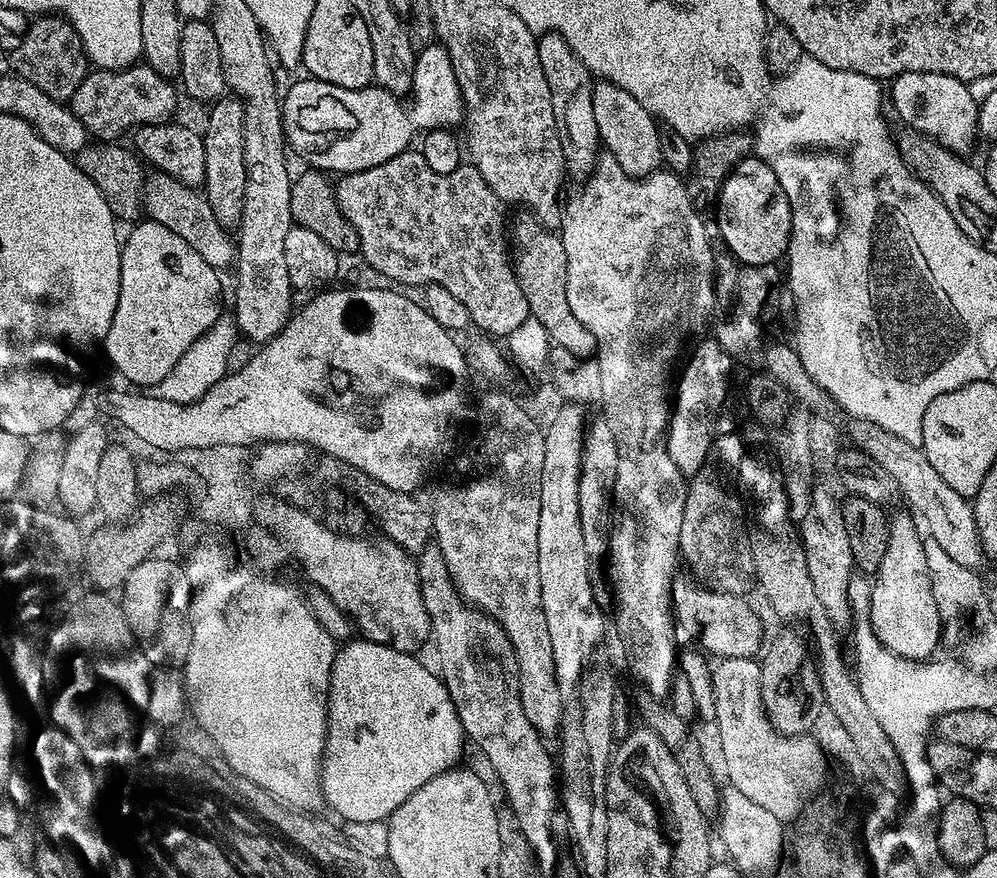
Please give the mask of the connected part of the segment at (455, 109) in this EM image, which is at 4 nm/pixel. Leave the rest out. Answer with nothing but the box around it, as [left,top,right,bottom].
[282,42,464,174]

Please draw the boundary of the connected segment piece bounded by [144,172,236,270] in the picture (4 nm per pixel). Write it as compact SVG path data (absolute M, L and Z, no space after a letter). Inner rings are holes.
M164 172L149 175L144 186L144 212L147 219L166 226L166 230L174 230L178 238L194 246L194 250L198 250L198 254L202 254L202 259L210 262L212 268L225 270L233 267L236 258L233 233L221 226L218 218L214 218L208 197L197 189L186 187Z

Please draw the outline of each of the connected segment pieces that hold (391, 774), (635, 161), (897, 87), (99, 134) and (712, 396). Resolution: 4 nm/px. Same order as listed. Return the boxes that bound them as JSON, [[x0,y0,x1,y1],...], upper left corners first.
[[320,638,466,821],[592,79,664,176],[890,72,980,154],[70,62,178,142],[668,338,733,478]]

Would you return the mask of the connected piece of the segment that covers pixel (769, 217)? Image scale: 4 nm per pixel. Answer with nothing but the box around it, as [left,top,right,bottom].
[718,158,792,264]

